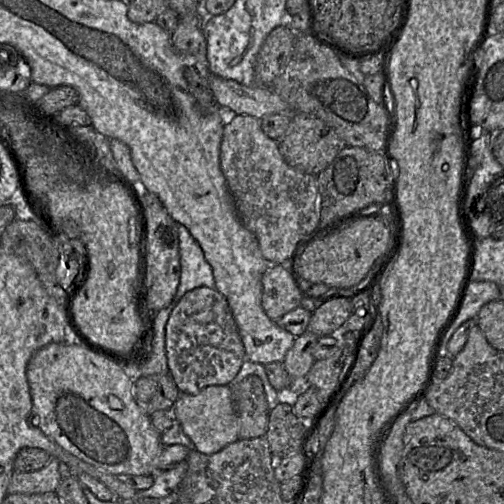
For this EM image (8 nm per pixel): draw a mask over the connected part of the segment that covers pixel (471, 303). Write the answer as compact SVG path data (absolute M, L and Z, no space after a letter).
M473 281L466 289L461 308L447 329L445 336L452 337L465 321L477 317L480 309L487 303L499 299L498 286L491 281Z

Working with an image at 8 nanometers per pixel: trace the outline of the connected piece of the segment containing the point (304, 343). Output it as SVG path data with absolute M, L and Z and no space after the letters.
M306 331L295 338L294 344L283 361L284 367L292 379L292 388L304 385L304 379L315 362L313 349L319 337Z

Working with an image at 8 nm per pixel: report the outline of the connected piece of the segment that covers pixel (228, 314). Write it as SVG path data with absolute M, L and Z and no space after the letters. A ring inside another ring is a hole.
M206 286L187 291L166 324L169 373L181 393L198 394L211 385L229 385L246 357L235 319L226 298Z

